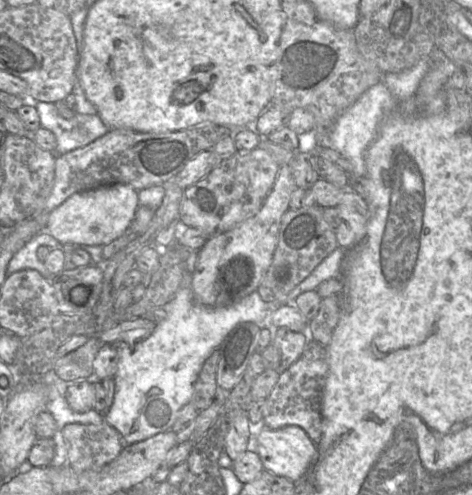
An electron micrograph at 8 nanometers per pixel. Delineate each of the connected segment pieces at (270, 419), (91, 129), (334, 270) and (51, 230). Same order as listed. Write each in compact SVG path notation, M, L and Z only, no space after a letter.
M309 340L302 355L284 372L266 399L267 405L262 425L280 429L295 425L301 427L317 445L322 438L322 397L329 365L326 347Z
M36 102L35 108L39 114L41 127L50 130L56 137L57 147L56 147L55 152L51 152L51 153L55 153L56 155L62 155L62 154L65 154L65 153L72 151L74 149L83 147L83 144L89 143L90 141L93 141L94 139L97 139L98 137L103 136L110 130L110 128L108 128L102 122L102 120L100 119L100 117L97 114L90 115L90 114L75 113L75 116L73 118L65 119L58 114L56 105L54 103Z
M338 247L331 252L313 271L299 283L287 296L285 303L293 303L295 299L303 292L315 290L324 281L338 277L340 263L345 249Z
M114 184L77 192L46 217L46 230L61 245L107 245L131 225L139 207L138 191L128 184Z

